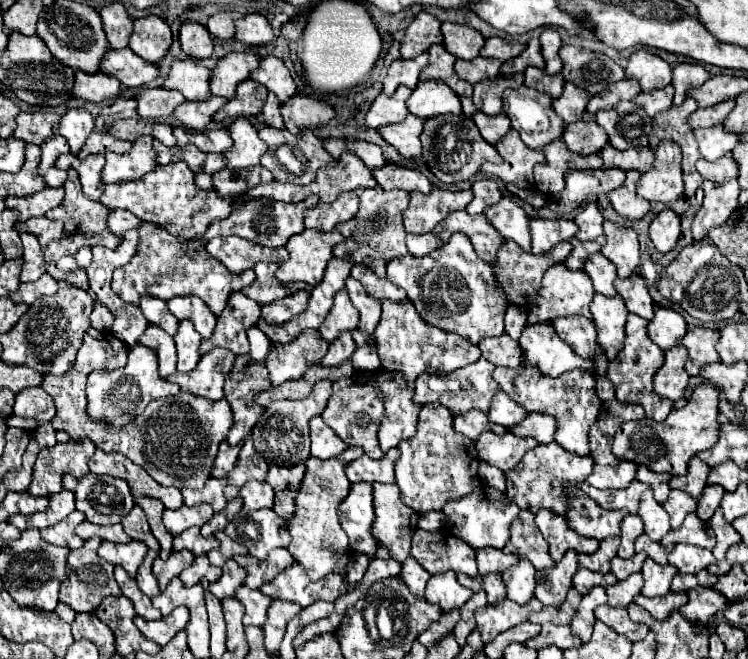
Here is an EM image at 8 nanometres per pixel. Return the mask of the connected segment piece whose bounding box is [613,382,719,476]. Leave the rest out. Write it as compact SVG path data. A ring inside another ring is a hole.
M703 382L695 388L689 402L685 402L679 408L673 408L671 414L663 422L655 420L639 420L639 422L627 422L623 424L615 438L613 438L613 454L617 458L645 464L649 470L655 472L667 472L671 476L685 474L687 462L701 450L713 448L719 440L719 388L711 382Z

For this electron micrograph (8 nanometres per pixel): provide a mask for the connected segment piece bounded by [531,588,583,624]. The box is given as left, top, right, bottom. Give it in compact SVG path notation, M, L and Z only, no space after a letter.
M571 588L571 590L567 592L567 598L565 598L563 606L559 606L559 608L543 606L541 612L531 614L531 622L535 622L535 624L547 624L547 622L551 622L551 624L569 624L571 618L575 616L577 608L579 608L581 598L583 598L583 596L581 596L575 588Z

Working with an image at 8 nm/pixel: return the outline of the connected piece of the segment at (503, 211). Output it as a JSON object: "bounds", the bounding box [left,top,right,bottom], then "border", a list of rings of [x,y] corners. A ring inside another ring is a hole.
{"bounds":[483,198,531,250],"border":[[[501,198],[495,206],[487,206],[483,212],[491,226],[503,234],[503,238],[515,240],[523,250],[531,250],[531,234],[529,234],[529,218],[523,208],[517,206],[511,198]]]}

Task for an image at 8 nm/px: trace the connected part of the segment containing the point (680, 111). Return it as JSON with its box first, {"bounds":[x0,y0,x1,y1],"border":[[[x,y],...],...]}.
{"bounds":[653,98,703,198],"border":[[[687,98],[681,106],[671,106],[665,112],[653,116],[653,136],[673,140],[683,152],[683,180],[685,180],[685,198],[693,198],[695,190],[703,184],[703,178],[695,170],[695,162],[701,158],[695,136],[687,118],[691,112],[697,110],[695,98]]]}

